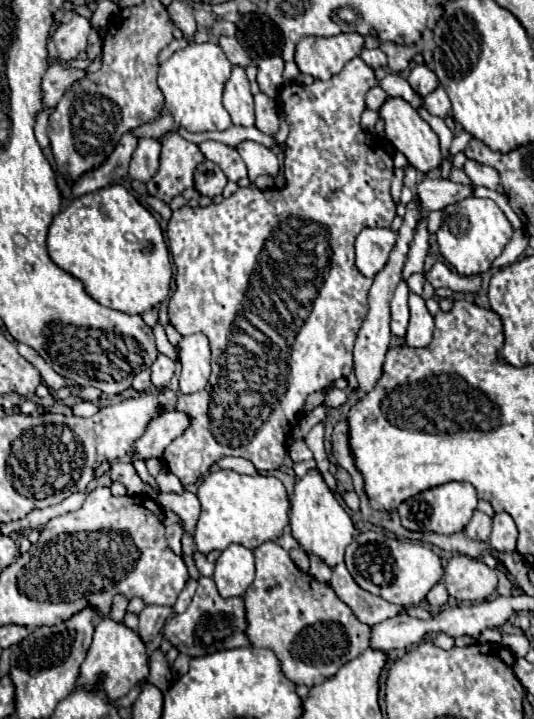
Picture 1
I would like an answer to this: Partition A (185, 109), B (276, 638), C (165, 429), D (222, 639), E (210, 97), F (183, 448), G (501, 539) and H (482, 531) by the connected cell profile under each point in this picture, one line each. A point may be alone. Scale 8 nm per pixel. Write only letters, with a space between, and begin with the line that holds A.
A E
B
C
D
F
G
H

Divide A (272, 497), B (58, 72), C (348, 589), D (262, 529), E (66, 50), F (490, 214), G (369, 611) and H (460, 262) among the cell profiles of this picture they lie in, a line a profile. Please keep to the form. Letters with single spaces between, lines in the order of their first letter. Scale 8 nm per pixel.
A D
B
C G
E
F H

